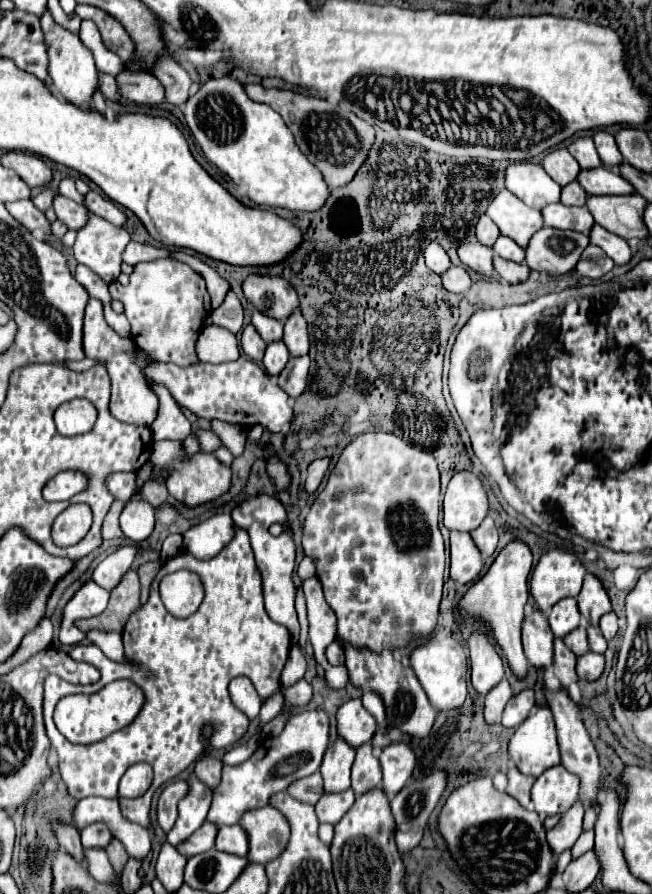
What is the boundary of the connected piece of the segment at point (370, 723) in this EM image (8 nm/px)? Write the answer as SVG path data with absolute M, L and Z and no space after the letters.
M351 699L337 711L337 731L353 747L371 741L375 727L377 721L371 713L365 711L361 699Z

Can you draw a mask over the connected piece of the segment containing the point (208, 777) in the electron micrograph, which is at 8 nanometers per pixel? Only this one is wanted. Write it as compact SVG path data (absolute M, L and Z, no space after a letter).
M209 749L199 757L199 761L195 763L195 775L209 785L211 789L215 789L219 785L221 779L221 761L217 757L211 757Z

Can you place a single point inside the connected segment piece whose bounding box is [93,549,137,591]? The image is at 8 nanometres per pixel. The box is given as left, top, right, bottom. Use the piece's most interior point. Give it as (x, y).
(109, 572)

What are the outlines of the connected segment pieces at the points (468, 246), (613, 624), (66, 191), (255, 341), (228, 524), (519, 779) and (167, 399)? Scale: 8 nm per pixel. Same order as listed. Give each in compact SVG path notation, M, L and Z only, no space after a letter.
M471 241L471 243L465 243L465 245L459 245L457 249L459 253L459 259L471 267L473 271L485 275L485 277L491 277L493 275L493 249L491 247L483 247L481 243L477 241Z
M609 611L607 615L603 615L603 619L601 619L599 627L601 627L601 631L603 631L605 639L607 639L607 641L611 641L611 639L617 635L617 615L615 615L613 611Z
M65 177L65 179L61 179L61 183L59 183L59 191L61 191L63 197L69 197L69 199L73 199L73 201L77 201L77 203L83 205L83 195L75 189L75 179L73 179L73 177Z
M247 325L243 329L243 335L241 335L241 349L243 349L243 353L249 359L253 359L253 361L261 361L263 353L265 353L265 347L267 347L267 343L261 339L261 335L255 331L255 327Z
M215 513L203 523L191 527L185 537L185 551L195 559L213 559L235 535L235 523L227 513Z
M515 765L509 767L509 785L507 785L507 793L513 795L519 803L523 803L525 809L531 809L531 787L535 783L535 777L531 775L523 775Z
M147 379L151 383L151 389L155 391L155 395L159 395L159 409L157 419L151 425L151 435L155 441L183 441L191 435L191 425L187 421L187 417L183 415L181 407L177 405L177 401L171 397L171 393L167 391L167 387L155 383L153 379Z

